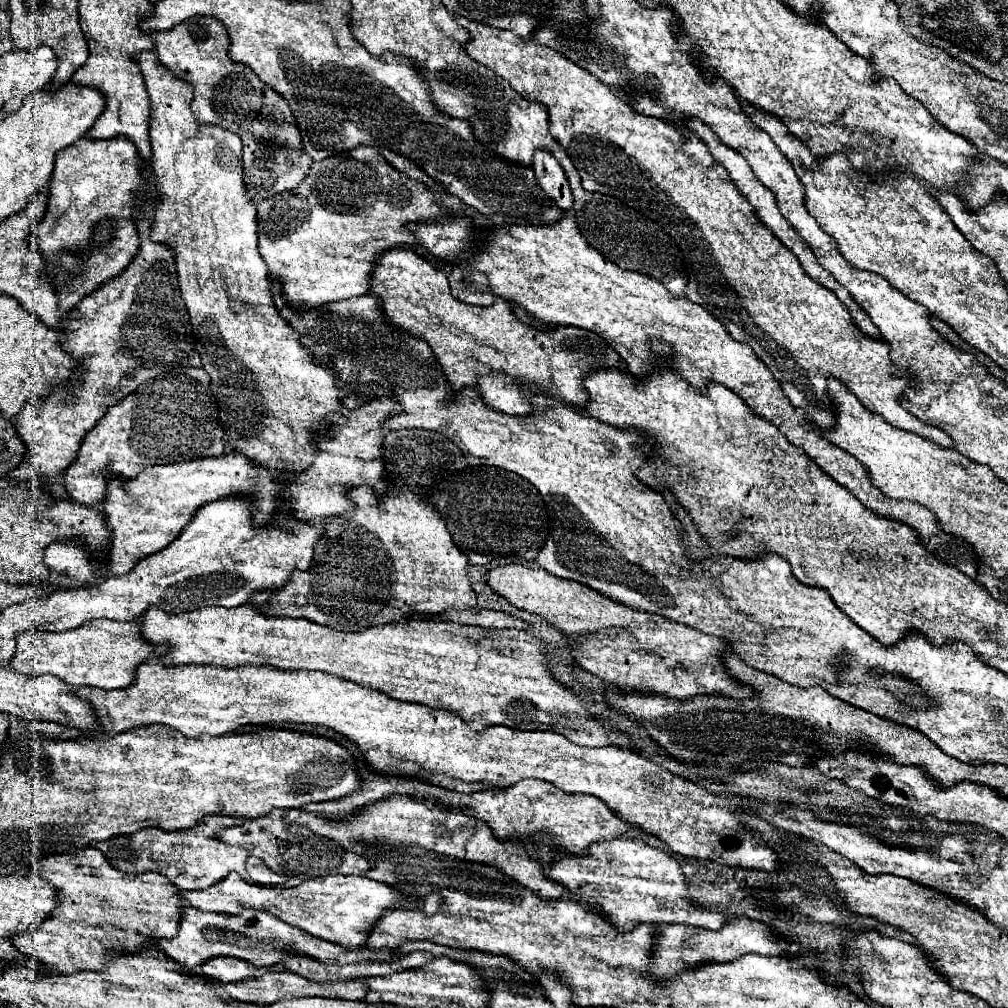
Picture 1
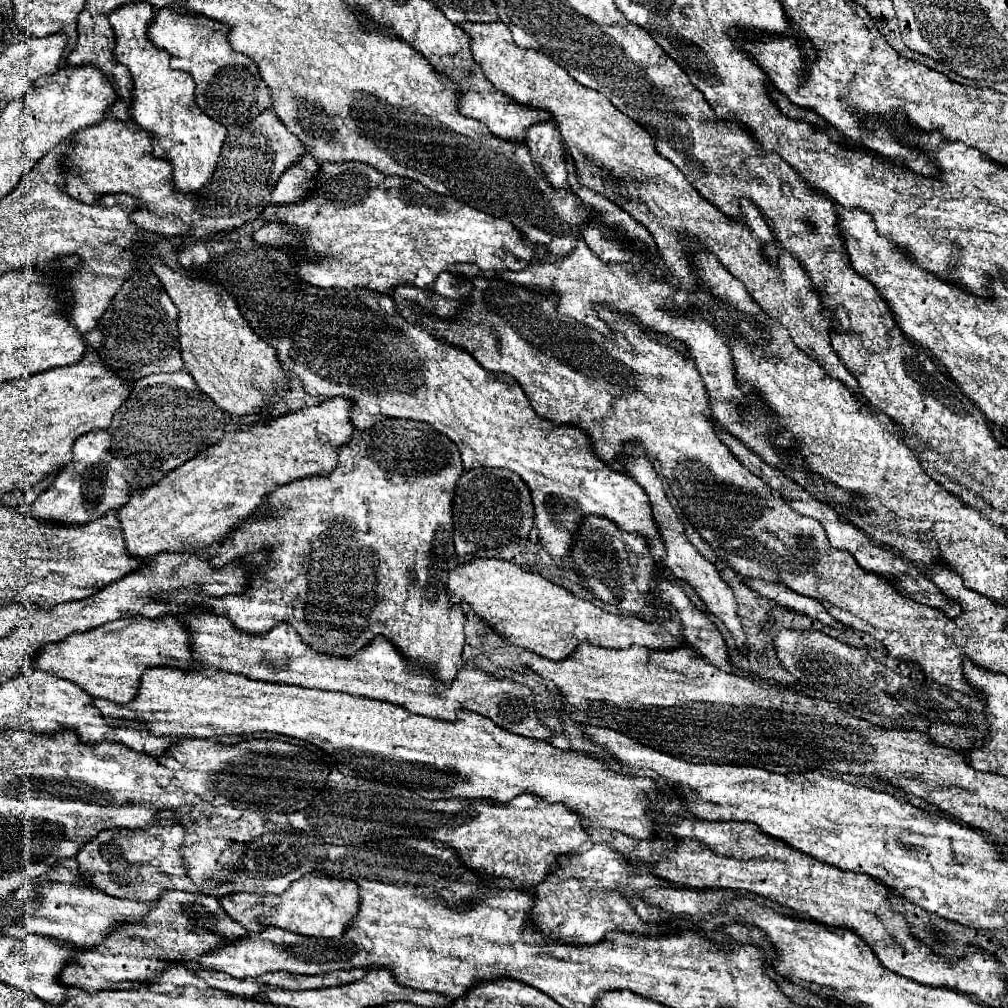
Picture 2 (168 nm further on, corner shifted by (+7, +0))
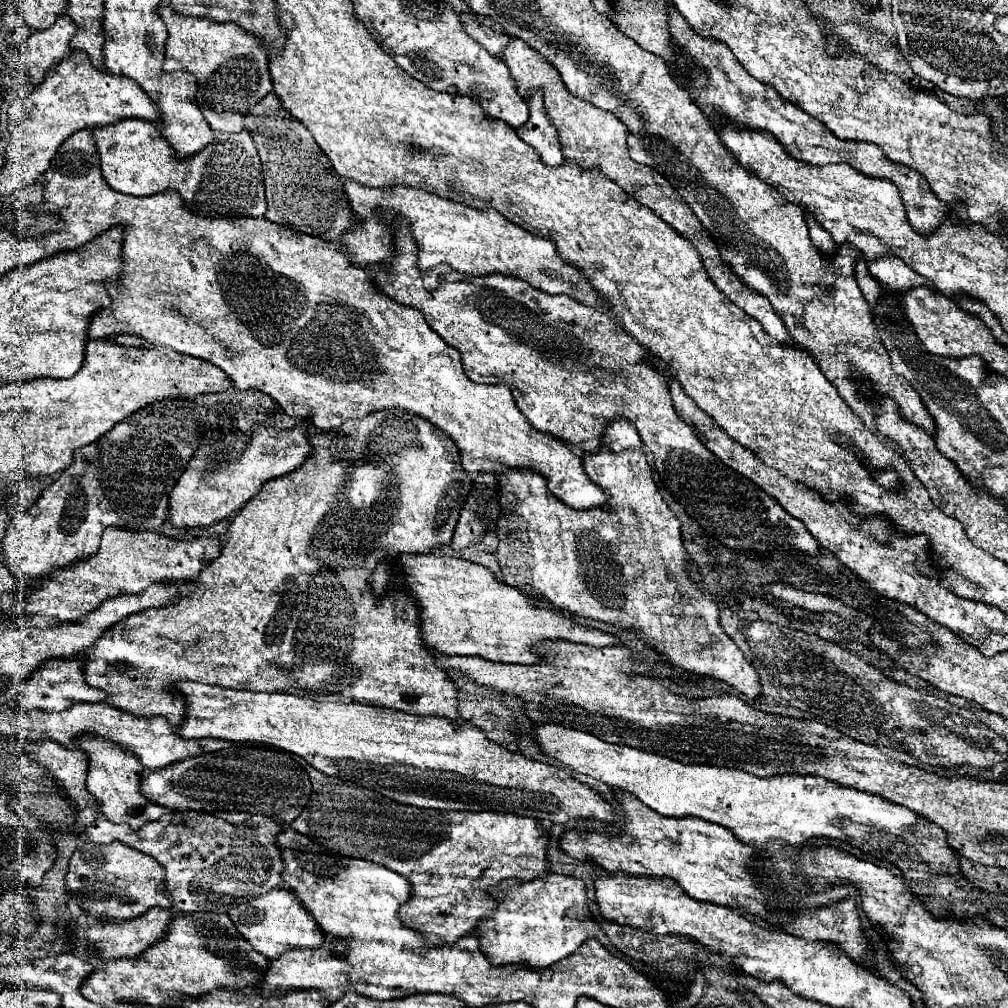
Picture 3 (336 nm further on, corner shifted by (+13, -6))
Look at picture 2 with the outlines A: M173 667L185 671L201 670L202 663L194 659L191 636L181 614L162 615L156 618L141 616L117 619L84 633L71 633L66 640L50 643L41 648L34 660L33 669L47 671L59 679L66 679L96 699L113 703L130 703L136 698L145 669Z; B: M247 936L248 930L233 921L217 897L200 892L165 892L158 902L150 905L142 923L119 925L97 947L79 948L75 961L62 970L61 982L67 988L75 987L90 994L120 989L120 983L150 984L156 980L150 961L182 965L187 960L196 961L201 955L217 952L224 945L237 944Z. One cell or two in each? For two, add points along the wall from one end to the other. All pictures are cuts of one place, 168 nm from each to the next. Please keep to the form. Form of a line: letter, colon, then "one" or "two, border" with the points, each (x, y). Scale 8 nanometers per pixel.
A: one
B: one

